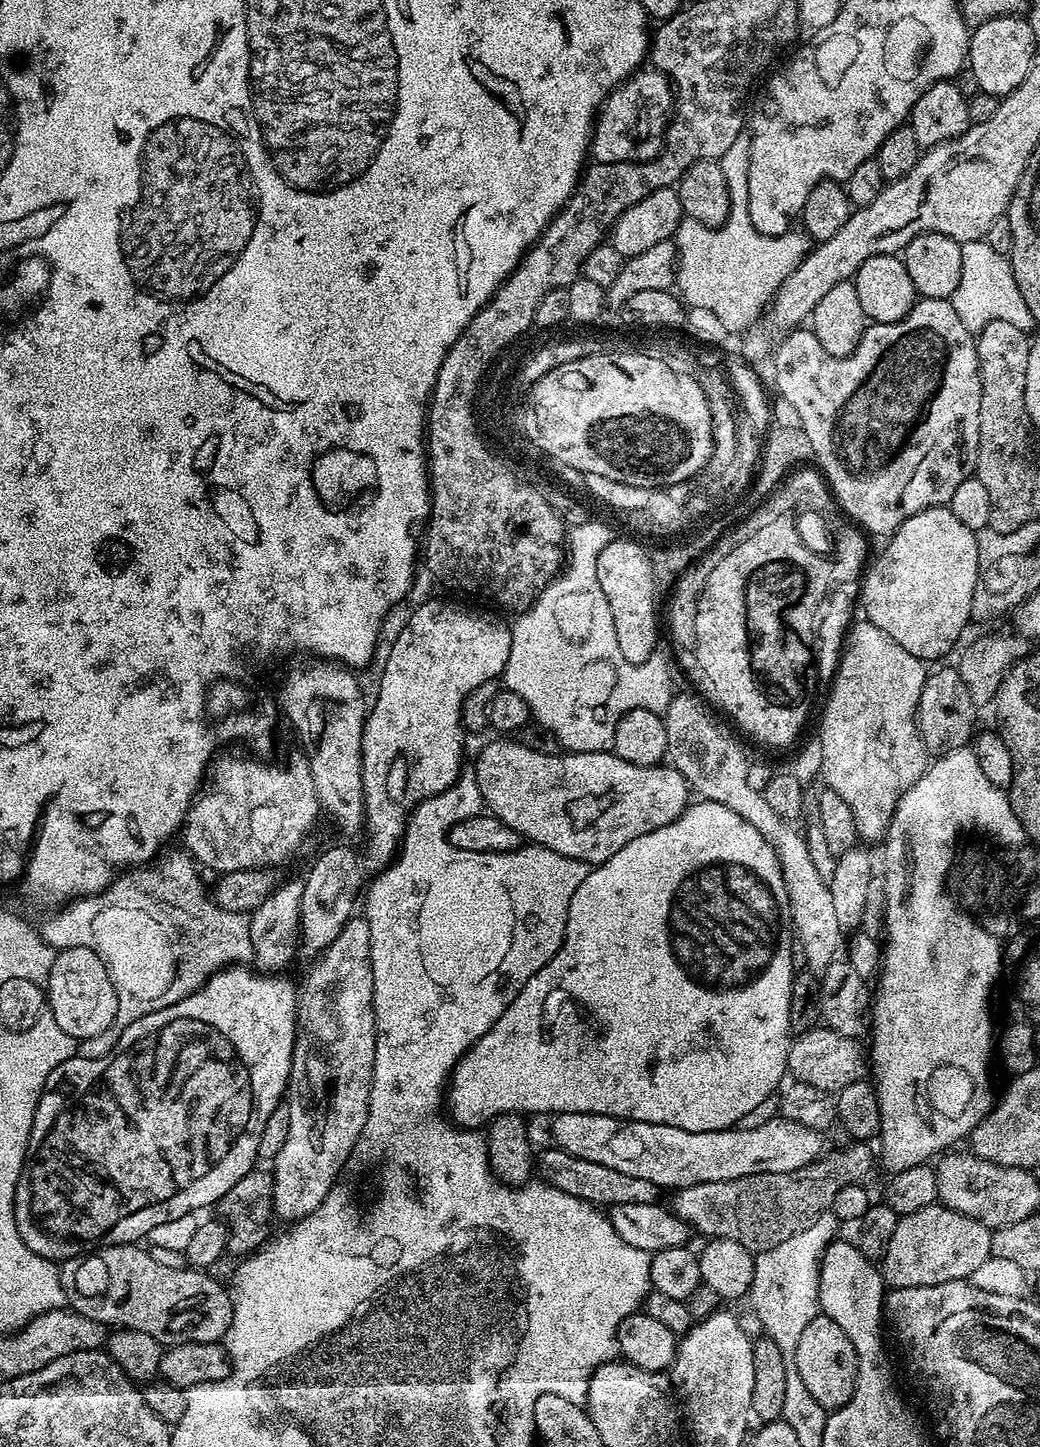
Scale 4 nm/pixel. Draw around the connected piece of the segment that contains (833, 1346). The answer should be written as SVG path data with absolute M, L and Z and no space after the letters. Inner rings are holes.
M817 1314L802 1330L802 1335L796 1343L796 1369L798 1378L806 1390L810 1390L814 1402L825 1410L835 1410L850 1402L856 1385L856 1351L842 1331L842 1326L834 1322L829 1316Z

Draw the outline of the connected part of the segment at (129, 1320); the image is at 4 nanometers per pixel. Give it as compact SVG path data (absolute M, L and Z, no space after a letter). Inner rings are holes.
M112 1244L109 1248L97 1248L86 1256L75 1256L59 1265L60 1281L67 1307L80 1316L113 1329L129 1328L138 1334L150 1334L162 1346L174 1344L215 1344L228 1335L232 1321L232 1298L224 1288L208 1276L207 1271L189 1266L171 1268L162 1266L152 1257L147 1247L136 1244Z

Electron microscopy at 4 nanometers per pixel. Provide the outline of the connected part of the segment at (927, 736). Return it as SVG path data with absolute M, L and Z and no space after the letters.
M955 667L929 671L924 677L922 692L916 707L916 725L924 743L924 749L933 757L945 756L950 750L965 747L977 731L978 706L970 698L970 690L962 682Z

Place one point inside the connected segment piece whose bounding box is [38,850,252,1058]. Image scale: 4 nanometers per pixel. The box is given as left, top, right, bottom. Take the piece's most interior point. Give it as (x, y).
(156, 930)

